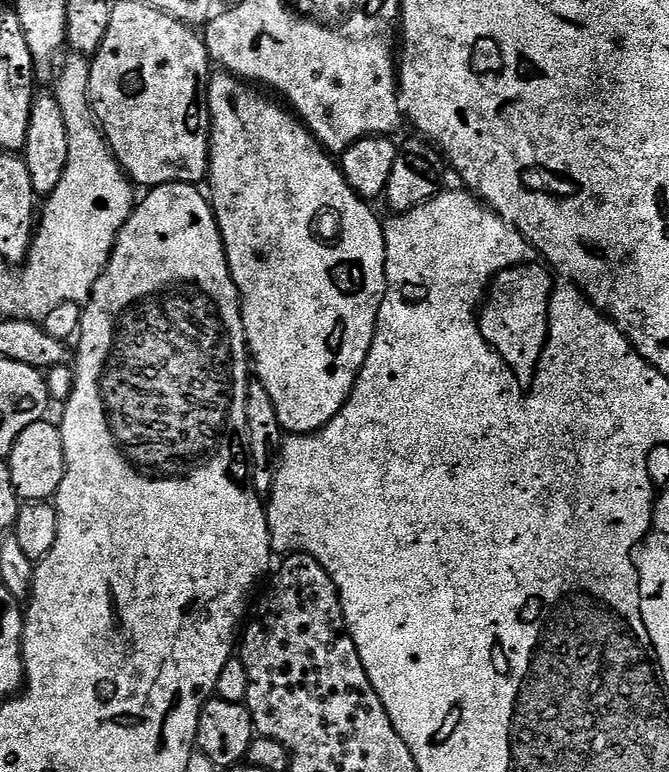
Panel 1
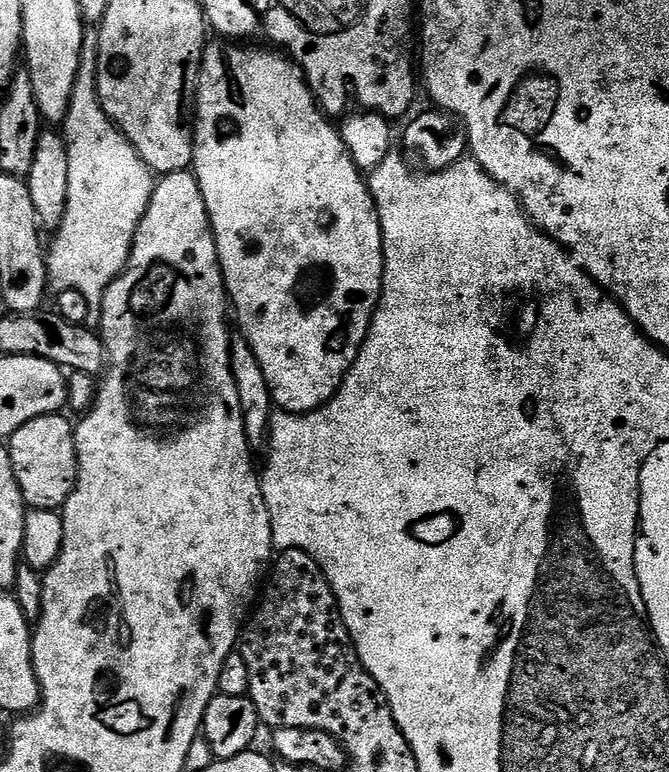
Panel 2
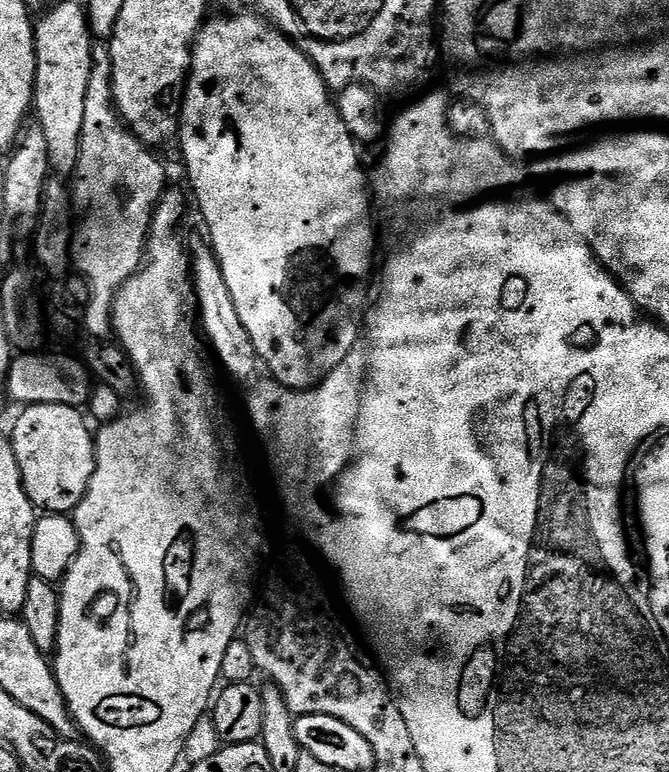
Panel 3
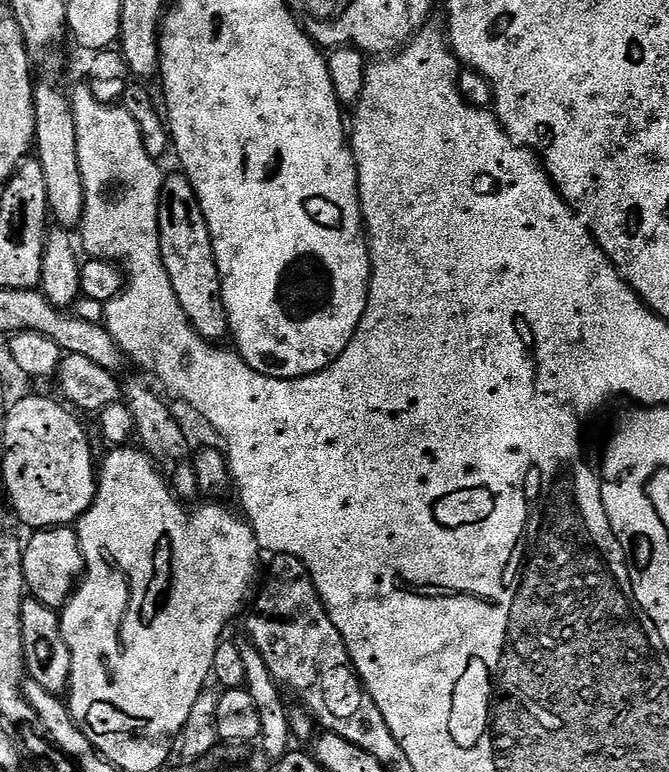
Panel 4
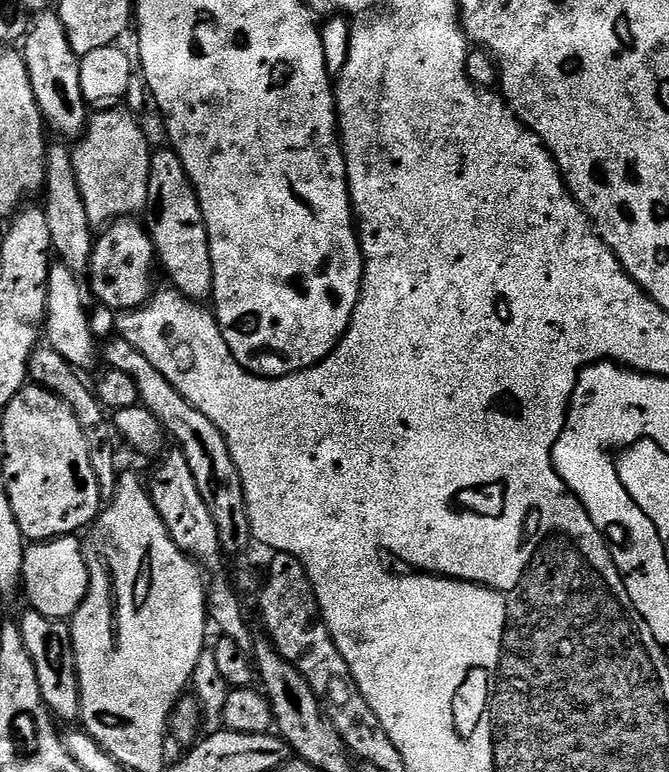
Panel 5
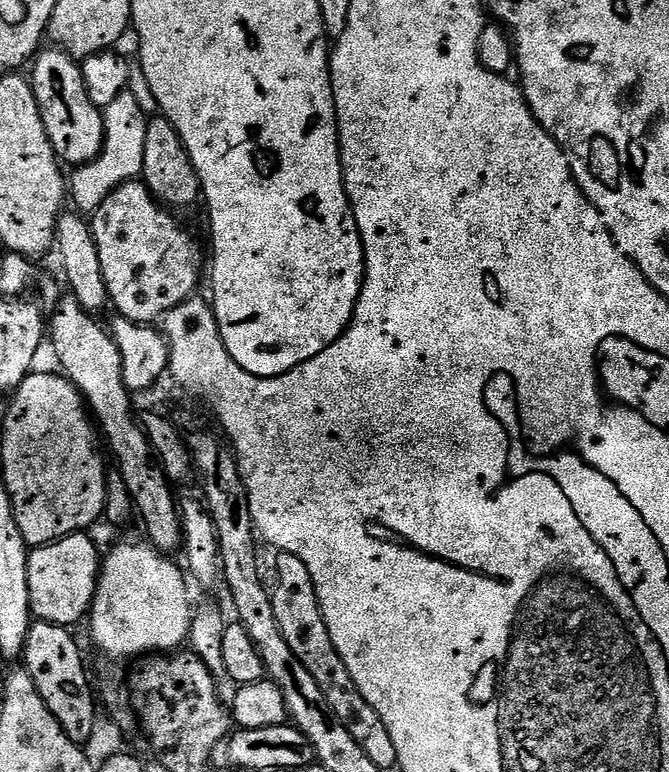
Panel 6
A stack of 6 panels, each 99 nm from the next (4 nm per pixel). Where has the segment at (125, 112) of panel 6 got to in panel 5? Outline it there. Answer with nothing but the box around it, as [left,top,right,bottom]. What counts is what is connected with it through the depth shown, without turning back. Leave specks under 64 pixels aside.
[71,112,152,226]

